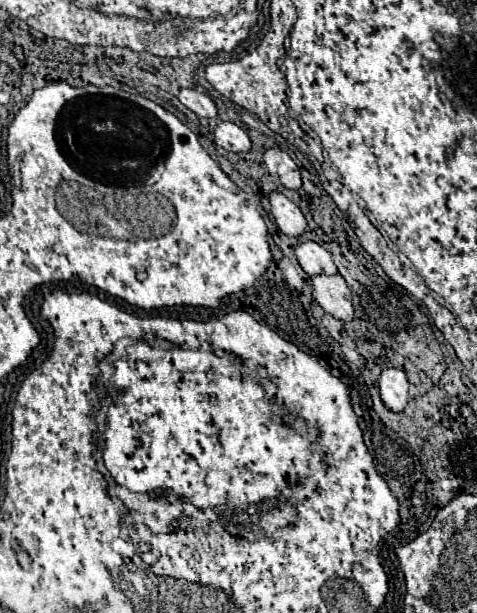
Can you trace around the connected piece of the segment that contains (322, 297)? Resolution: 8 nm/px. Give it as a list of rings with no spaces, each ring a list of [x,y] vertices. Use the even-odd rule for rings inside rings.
[[[320,274],[312,278],[312,286],[314,286],[314,300],[322,306],[326,314],[344,322],[354,318],[352,292],[340,274],[334,276]]]

